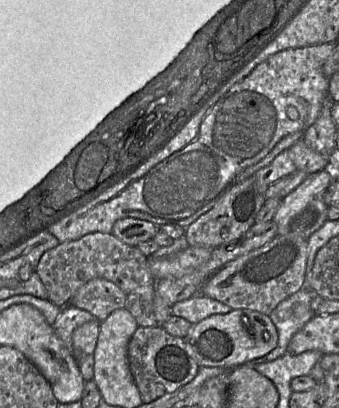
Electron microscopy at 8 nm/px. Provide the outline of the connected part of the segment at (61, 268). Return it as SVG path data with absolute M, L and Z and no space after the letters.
M89 233L77 240L63 242L46 251L38 264L37 271L47 289L49 300L57 306L70 303L73 294L92 279L106 279L126 294L154 288L153 279L146 257L136 246L130 246L112 233Z

